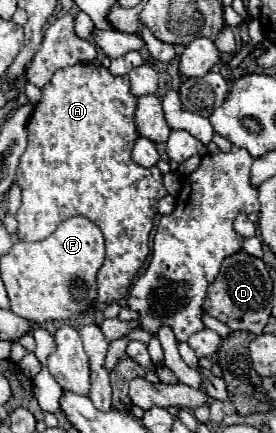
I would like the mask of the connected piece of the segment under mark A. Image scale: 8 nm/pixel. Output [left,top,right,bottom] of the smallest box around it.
[16,64,166,294]

